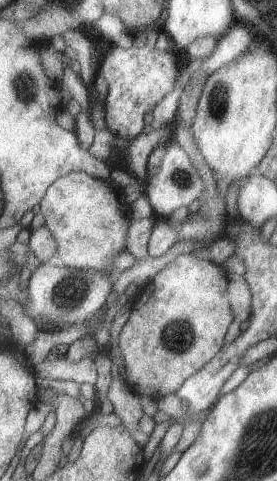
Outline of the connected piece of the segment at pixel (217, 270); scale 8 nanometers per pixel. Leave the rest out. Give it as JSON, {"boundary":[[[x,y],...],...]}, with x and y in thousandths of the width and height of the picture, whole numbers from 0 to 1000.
{"boundary":[[[679,526],[603,549],[477,624],[473,649],[444,678],[430,726],[455,759],[451,794],[491,815],[570,827],[639,811],[700,775],[755,755],[809,719],[809,701],[845,667],[823,611],[827,570],[776,545]]]}

